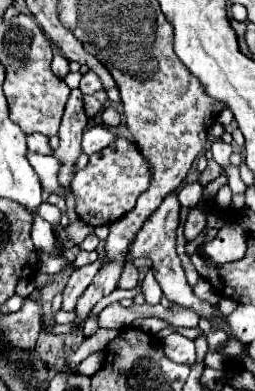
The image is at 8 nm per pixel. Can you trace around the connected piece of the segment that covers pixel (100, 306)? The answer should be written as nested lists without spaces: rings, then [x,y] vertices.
[[[137,285],[134,289],[131,290],[123,290],[123,289],[115,289],[111,294],[108,296],[102,298],[91,310],[89,313],[89,316],[85,318],[85,320],[82,322],[84,324],[89,318],[92,318],[93,316],[98,315],[101,310],[103,310],[106,306],[113,302],[118,302],[121,299],[128,298],[133,300],[133,298],[138,294],[142,293],[141,286]]]

